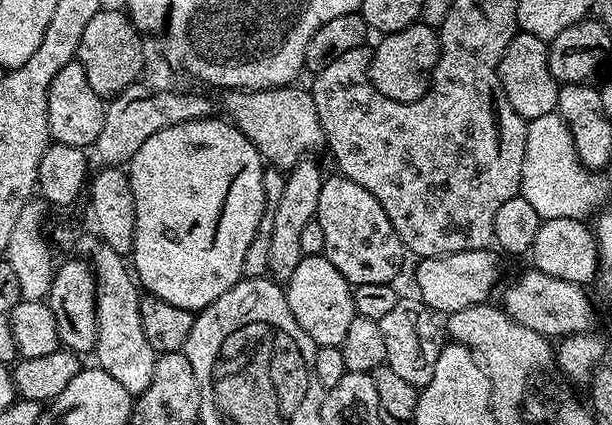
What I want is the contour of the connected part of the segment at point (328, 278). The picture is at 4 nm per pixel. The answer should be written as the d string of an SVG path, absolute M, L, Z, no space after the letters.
M304 255L290 279L286 280L285 290L297 325L305 329L316 347L342 347L345 333L349 333L349 325L353 325L356 316L353 287L326 256Z

